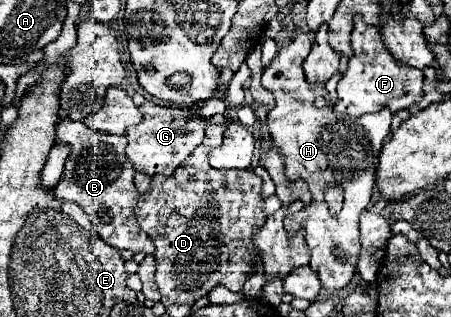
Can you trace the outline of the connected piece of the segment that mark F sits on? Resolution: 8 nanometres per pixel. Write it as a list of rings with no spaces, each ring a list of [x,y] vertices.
[[[354,17],[352,49],[354,55],[348,63],[348,71],[338,83],[338,103],[334,107],[336,113],[362,117],[384,107],[388,107],[392,113],[398,113],[402,109],[414,111],[416,103],[422,101],[424,77],[422,73],[418,73],[418,69],[406,69],[406,65],[398,65],[394,57],[390,57],[390,51],[384,47],[378,27],[368,25],[362,17]]]

